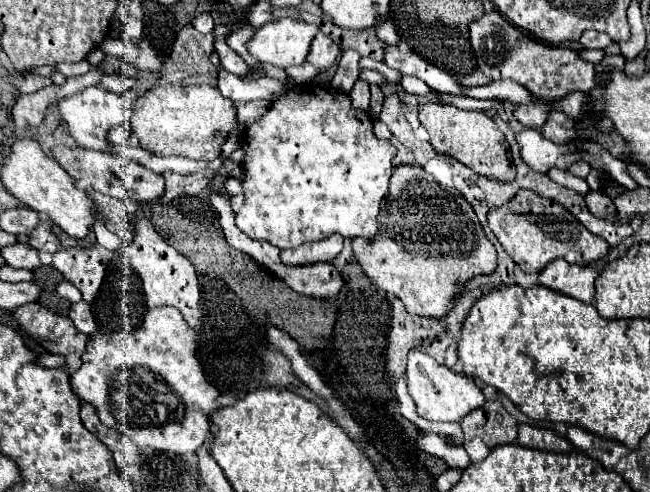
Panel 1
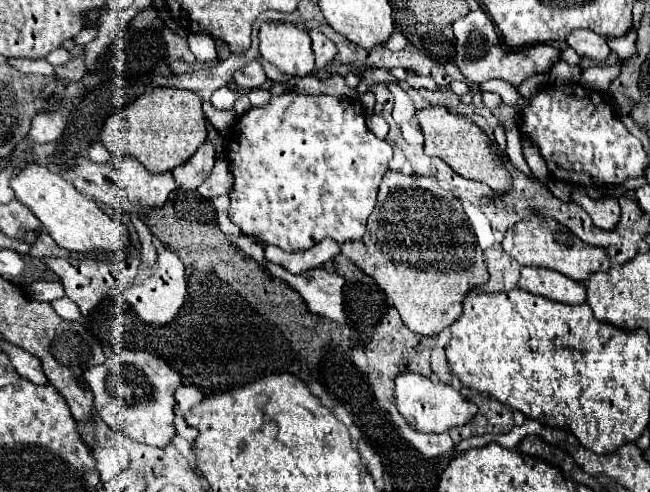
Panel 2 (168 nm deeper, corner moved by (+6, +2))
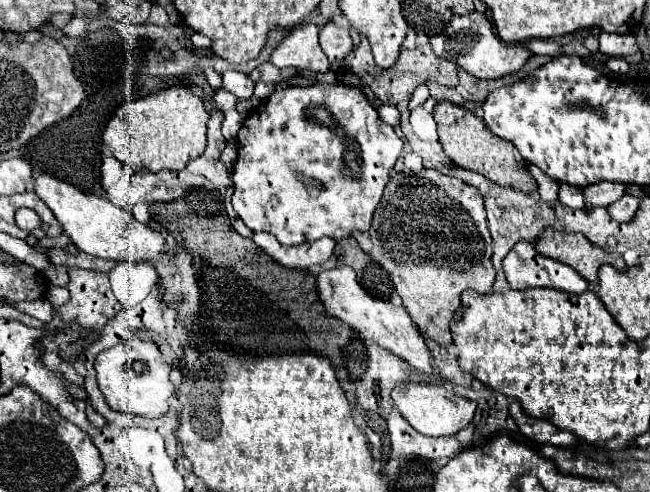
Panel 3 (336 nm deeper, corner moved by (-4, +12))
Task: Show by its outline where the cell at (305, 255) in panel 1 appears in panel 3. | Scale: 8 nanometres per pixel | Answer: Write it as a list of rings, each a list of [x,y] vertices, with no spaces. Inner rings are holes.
[[[259,232],[253,236],[253,242],[263,248],[275,262],[287,266],[287,268],[313,268],[325,264],[333,250],[335,250],[335,240],[323,238],[311,244],[301,244],[301,246],[283,246],[275,240],[275,236],[267,232]]]

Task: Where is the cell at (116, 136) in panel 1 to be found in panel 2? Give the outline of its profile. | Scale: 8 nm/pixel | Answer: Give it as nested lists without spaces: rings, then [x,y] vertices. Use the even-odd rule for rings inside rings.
[[[95,142],[95,144],[89,148],[89,158],[93,158],[93,162],[97,162],[97,164],[105,164],[105,162],[111,158],[111,154],[109,154],[109,150],[105,150],[105,148],[101,146],[101,142]]]

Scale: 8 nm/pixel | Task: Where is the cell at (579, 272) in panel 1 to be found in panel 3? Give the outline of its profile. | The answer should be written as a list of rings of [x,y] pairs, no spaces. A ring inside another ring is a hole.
[[[531,242],[515,244],[515,248],[505,256],[503,268],[505,268],[505,274],[507,274],[507,282],[511,284],[513,290],[525,290],[525,288],[543,286],[543,288],[563,290],[563,292],[569,292],[569,294],[581,294],[581,292],[585,292],[589,288],[589,284],[571,266],[539,254]]]

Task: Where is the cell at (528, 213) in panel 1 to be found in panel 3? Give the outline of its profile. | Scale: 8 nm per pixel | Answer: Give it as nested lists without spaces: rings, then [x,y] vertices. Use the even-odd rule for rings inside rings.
[[[545,228],[545,232],[535,240],[535,248],[543,256],[569,264],[589,284],[597,284],[597,270],[605,262],[605,252],[603,248],[591,244],[583,234],[565,234],[553,228]]]

